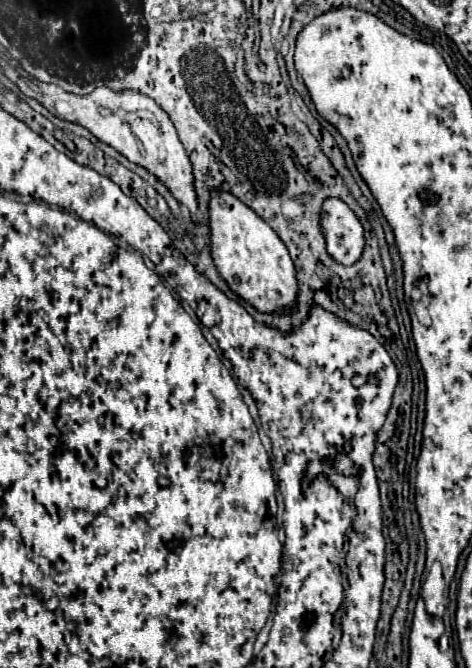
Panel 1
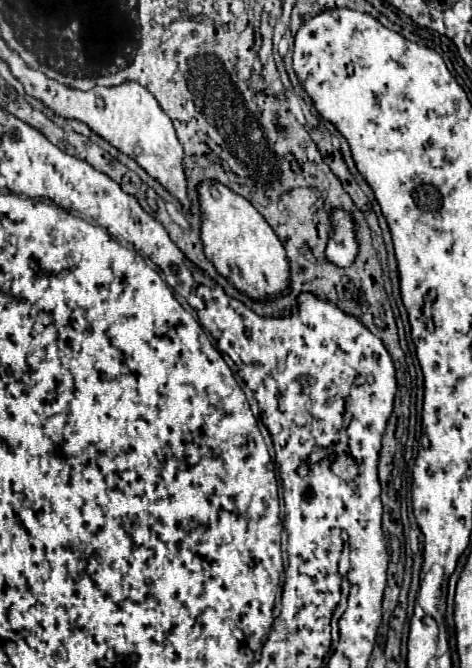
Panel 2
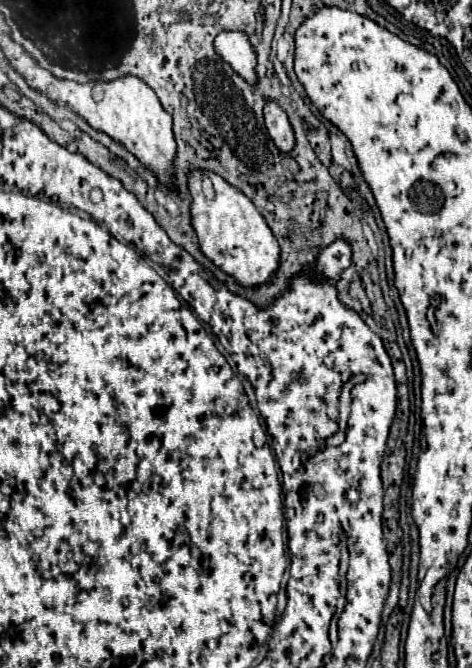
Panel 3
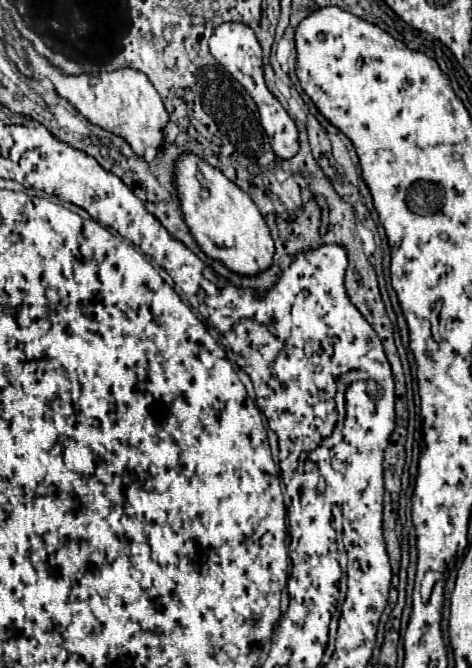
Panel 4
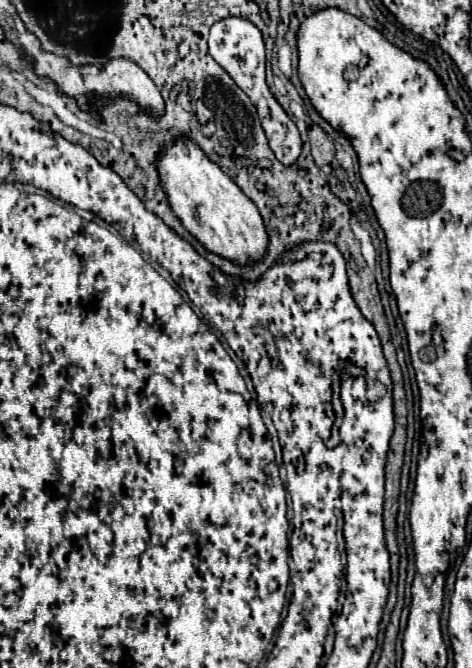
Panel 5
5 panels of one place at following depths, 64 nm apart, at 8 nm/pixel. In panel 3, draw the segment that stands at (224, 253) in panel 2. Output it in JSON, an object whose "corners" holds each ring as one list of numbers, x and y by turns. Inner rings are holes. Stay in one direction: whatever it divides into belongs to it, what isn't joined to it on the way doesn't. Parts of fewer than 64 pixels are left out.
{"corners":[[200,170,190,172,188,176,188,190,190,190,190,214,192,214,192,228,198,236,200,250,208,260,212,260,218,268,230,274,242,286,258,286,270,280,270,276,278,270,278,256,280,246,268,228,264,216,246,198,238,188,230,186,222,176,216,172,204,172,212,180,214,198,208,200,202,194]]}

